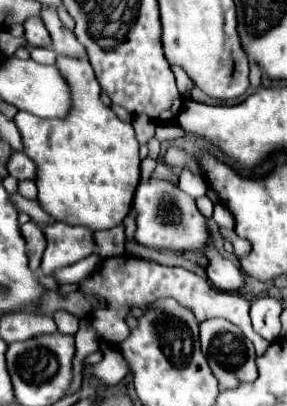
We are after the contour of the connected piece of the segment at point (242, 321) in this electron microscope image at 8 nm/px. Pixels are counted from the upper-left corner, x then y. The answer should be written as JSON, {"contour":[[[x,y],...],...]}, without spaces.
{"contour":[[[125,255],[115,256],[99,263],[97,271],[79,283],[79,291],[101,299],[99,309],[93,309],[89,319],[91,319],[95,333],[99,335],[99,341],[113,349],[119,349],[119,345],[131,333],[127,327],[127,321],[125,321],[131,307],[149,307],[153,301],[163,299],[163,297],[173,297],[183,307],[191,309],[199,323],[203,323],[205,319],[213,319],[213,317],[223,317],[223,319],[231,321],[255,345],[257,355],[263,355],[265,349],[269,347],[269,341],[265,341],[261,335],[257,335],[251,327],[251,319],[249,319],[251,303],[245,297],[241,297],[239,293],[219,291],[209,281],[197,277],[195,273],[189,273],[183,267],[165,267],[165,265],[132,255],[128,255],[128,258]]]}

